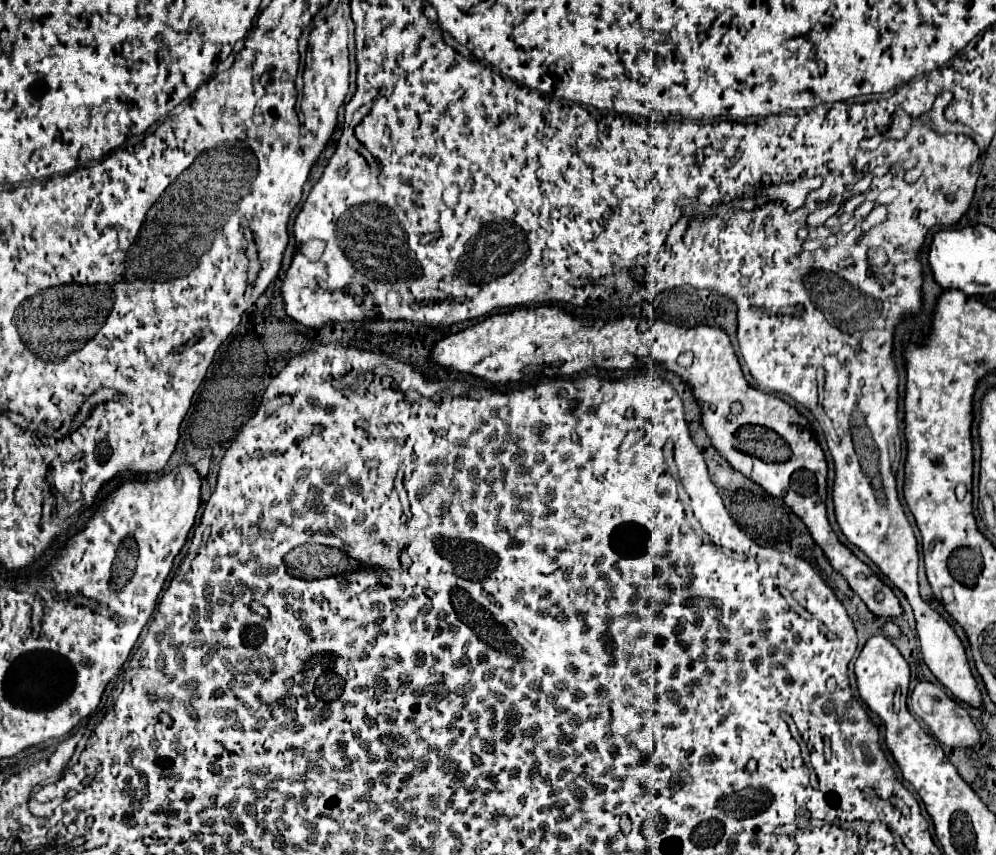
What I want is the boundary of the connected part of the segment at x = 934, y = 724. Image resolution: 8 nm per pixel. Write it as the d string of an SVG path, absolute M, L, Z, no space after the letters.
M928 680L918 682L912 698L910 698L912 712L930 728L930 732L936 736L936 740L948 748L972 748L980 742L980 728L970 718L968 710L962 708L958 702L954 702L938 684L932 684Z

